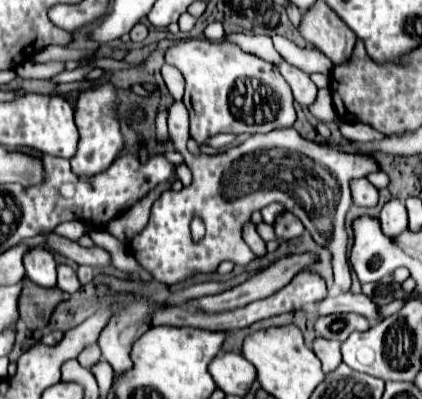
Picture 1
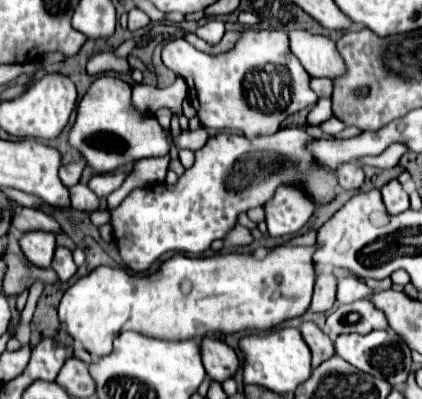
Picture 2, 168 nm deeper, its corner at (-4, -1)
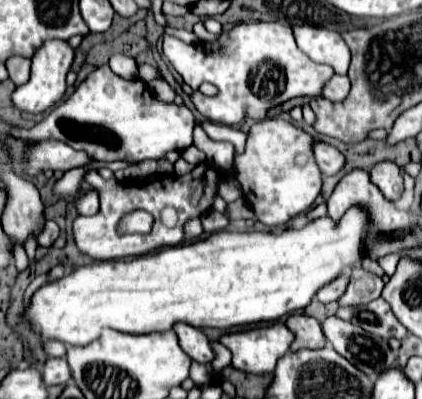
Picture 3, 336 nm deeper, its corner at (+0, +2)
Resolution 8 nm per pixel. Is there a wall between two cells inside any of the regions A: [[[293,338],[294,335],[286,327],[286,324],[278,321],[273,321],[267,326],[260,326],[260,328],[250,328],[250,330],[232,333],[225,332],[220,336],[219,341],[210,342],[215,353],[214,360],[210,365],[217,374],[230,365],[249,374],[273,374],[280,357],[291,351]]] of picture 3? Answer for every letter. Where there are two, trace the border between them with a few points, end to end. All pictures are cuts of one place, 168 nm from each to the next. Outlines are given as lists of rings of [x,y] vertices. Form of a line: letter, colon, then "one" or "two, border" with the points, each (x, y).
A: two, border (218, 341), (231, 353), (231, 364)

